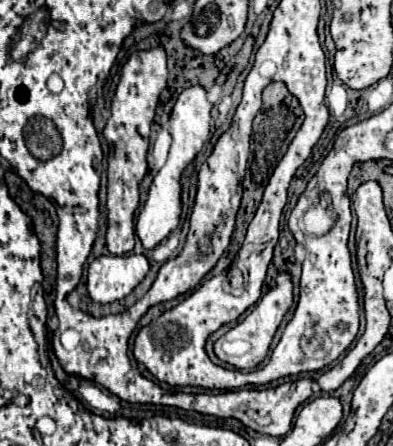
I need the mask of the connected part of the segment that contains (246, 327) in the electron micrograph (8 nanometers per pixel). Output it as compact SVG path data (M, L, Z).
M281 273L277 277L277 287L271 289L267 295L263 295L257 303L255 303L255 309L237 325L233 327L231 331L227 331L223 337L217 339L215 343L215 355L233 365L235 369L255 369L269 353L269 345L285 317L285 313L289 311L293 303L293 285L291 285L291 279L287 273Z

